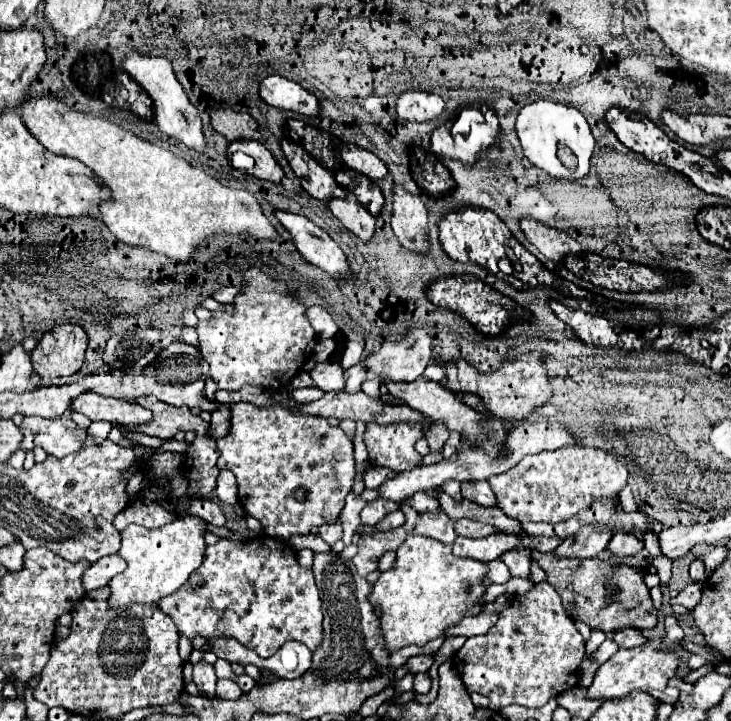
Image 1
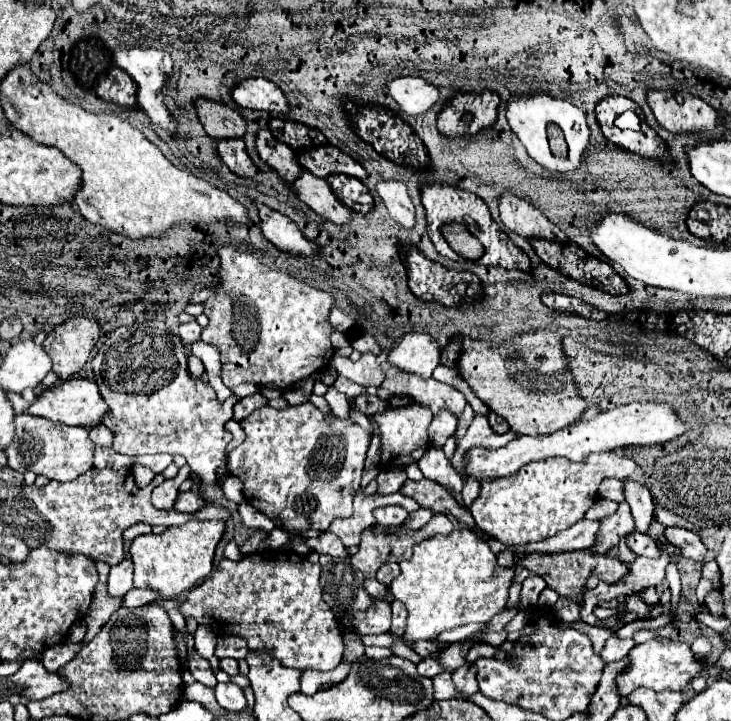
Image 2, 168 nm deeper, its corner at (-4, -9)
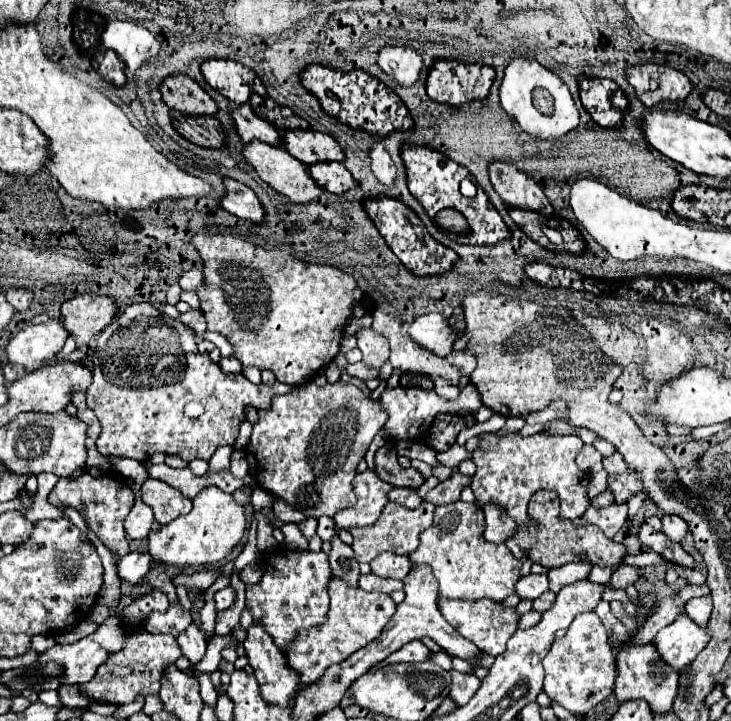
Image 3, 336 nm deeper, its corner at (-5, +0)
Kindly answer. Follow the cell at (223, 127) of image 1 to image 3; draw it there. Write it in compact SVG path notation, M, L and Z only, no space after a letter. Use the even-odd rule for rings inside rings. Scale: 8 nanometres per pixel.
M173 72L169 74L161 84L161 98L163 102L187 116L203 116L203 114L215 114L217 104L209 98L209 94L187 74Z

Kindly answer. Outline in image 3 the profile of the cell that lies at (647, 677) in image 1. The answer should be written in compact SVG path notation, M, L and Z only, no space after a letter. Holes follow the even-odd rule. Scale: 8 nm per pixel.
M687 614L677 616L677 620L663 628L653 640L661 658L677 672L689 666L695 660L695 656L705 648L707 642L709 642L707 628L695 624Z

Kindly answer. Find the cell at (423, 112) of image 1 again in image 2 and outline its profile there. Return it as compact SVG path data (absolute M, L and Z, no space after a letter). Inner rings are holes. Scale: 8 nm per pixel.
M400 77L388 81L388 93L398 103L400 111L408 113L410 117L418 117L414 113L426 113L438 101L440 91L418 77Z

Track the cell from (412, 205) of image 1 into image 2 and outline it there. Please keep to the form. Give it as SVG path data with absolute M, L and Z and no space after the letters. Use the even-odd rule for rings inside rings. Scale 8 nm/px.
M380 181L376 185L378 195L382 197L384 205L388 207L390 217L402 225L404 229L414 229L416 225L416 209L408 195L408 189L400 181Z

